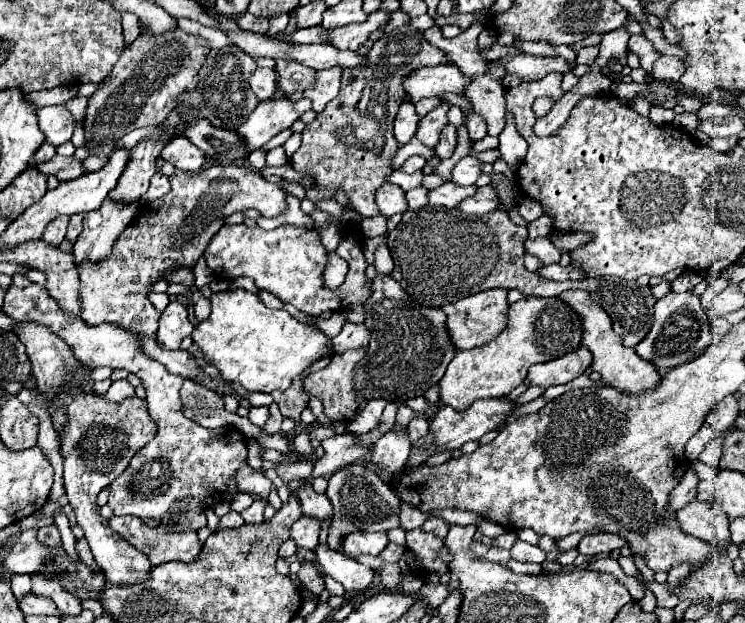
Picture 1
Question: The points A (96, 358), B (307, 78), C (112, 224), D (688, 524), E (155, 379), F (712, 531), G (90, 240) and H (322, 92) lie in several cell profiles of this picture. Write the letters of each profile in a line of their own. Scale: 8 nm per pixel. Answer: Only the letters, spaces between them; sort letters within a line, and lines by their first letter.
A E
B
C G
D F
H

